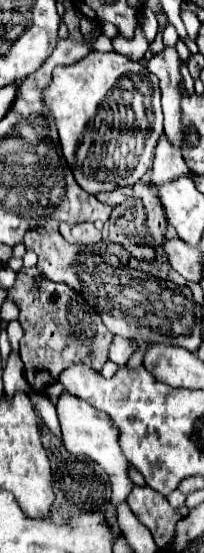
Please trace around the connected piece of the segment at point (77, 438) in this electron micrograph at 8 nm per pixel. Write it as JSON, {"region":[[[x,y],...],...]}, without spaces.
{"region":[[[62,392],[56,404],[56,412],[58,412],[58,420],[60,420],[60,430],[62,430],[62,442],[66,446],[66,450],[70,454],[76,456],[88,456],[94,462],[98,462],[110,476],[112,482],[112,495],[110,503],[112,511],[105,514],[105,519],[110,526],[117,523],[117,515],[115,512],[116,504],[126,502],[132,486],[130,486],[130,478],[126,476],[126,468],[128,468],[128,460],[124,458],[118,442],[116,442],[116,428],[112,426],[112,420],[108,418],[108,414],[88,406],[84,400],[72,396],[70,392]]]}

